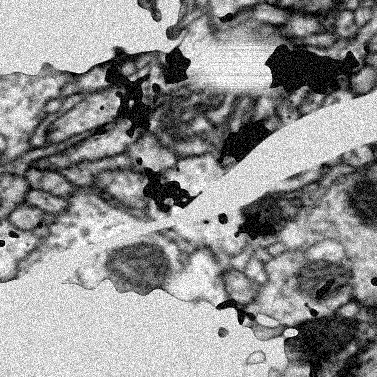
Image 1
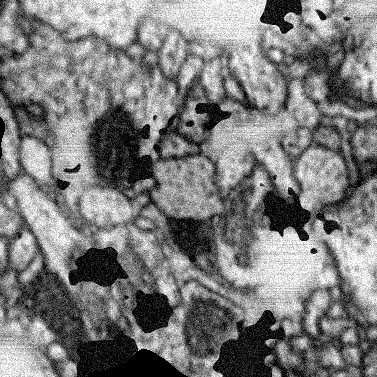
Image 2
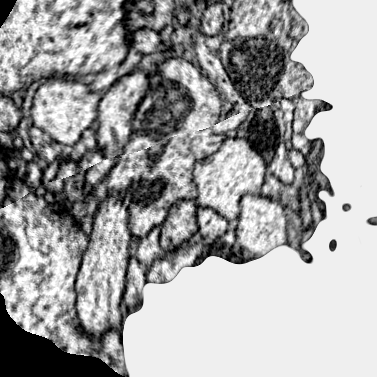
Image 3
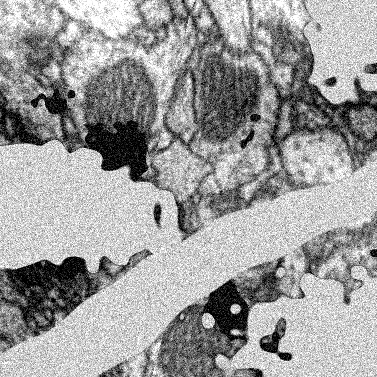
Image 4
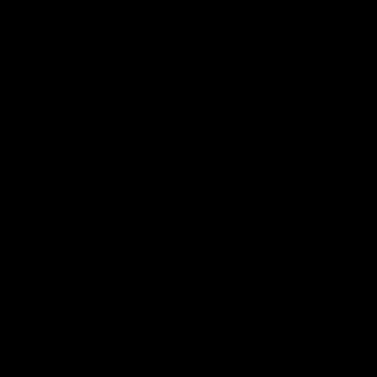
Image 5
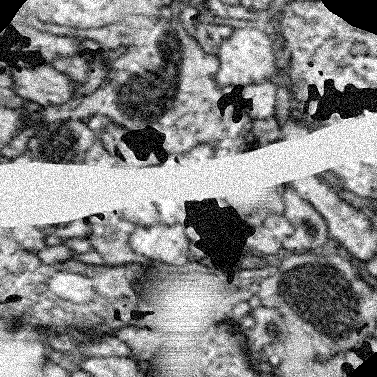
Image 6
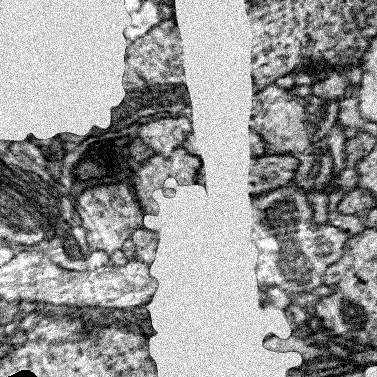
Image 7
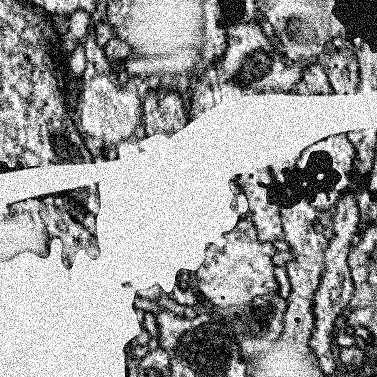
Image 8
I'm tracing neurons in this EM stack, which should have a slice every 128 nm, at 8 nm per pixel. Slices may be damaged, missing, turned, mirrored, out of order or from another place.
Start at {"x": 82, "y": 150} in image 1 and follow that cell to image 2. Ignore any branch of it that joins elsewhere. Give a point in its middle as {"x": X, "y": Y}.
{"x": 268, "y": 151}

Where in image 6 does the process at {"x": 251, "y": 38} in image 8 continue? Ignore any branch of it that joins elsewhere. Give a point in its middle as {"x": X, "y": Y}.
{"x": 181, "y": 108}

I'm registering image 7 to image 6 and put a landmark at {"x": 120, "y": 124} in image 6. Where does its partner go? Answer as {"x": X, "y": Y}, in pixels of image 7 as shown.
{"x": 283, "y": 184}

